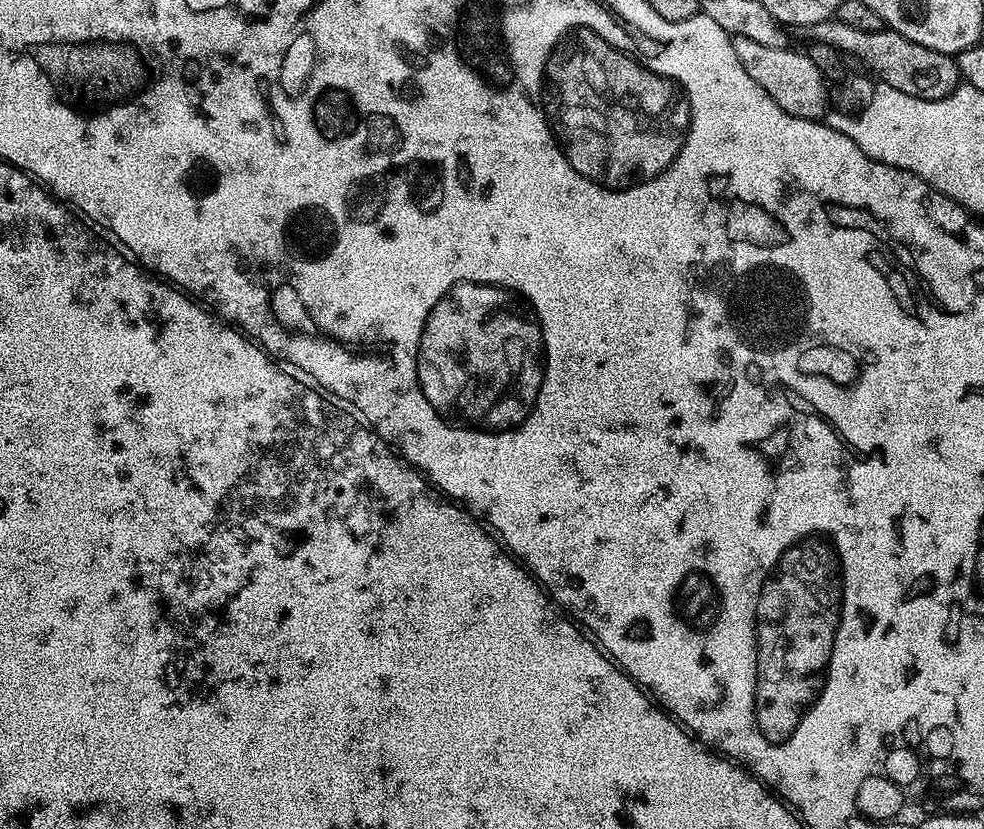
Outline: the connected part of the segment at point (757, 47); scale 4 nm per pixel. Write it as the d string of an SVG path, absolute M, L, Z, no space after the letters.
M741 36L733 39L734 54L738 54L738 62L746 69L746 74L786 110L786 114L806 118L807 120L820 120L830 108L830 88L823 74L818 70L810 58L803 51L795 52L792 46L775 48L762 46L762 42L753 42L751 38Z

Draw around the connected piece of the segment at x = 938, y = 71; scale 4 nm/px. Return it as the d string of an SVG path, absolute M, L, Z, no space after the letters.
M833 18L806 26L802 29L802 36L808 42L822 43L832 46L838 52L854 54L869 73L872 71L877 76L875 79L879 83L894 86L894 90L902 90L902 94L910 94L914 98L941 100L962 83L959 66L953 57L938 50L930 50L918 42L910 42L910 38L891 30L858 30L838 18Z

